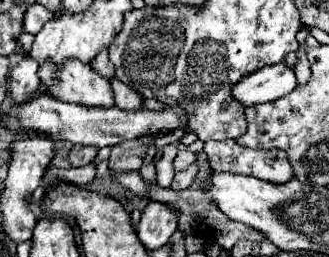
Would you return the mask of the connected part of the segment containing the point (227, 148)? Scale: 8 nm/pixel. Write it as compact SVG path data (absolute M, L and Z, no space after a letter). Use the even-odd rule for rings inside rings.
M235 139L207 141L205 155L213 171L233 171L243 175L255 175L271 183L283 183L293 177L287 153L281 149L247 149Z

